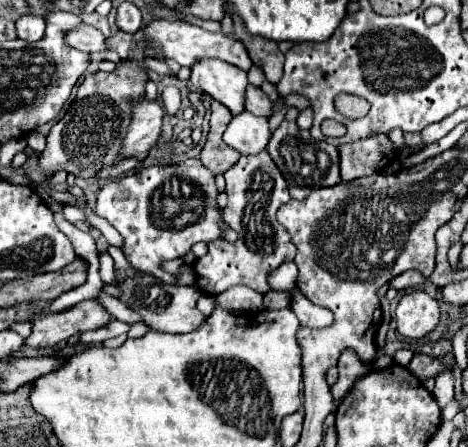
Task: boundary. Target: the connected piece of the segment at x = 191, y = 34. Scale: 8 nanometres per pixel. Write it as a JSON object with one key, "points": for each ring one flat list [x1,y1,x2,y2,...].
{"points":[[154,20,144,28,144,44,146,46,154,46,158,50,162,50,166,60,176,60,180,66,192,66,196,60,200,58,220,58,226,60,242,70,248,70,252,66,250,56,246,54,246,48,242,46,242,42,238,40,230,40,226,38,222,32,208,32,202,30,198,26,192,26,188,22,168,22,168,20]]}

